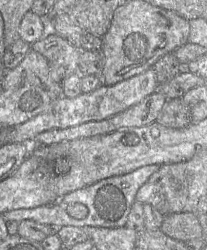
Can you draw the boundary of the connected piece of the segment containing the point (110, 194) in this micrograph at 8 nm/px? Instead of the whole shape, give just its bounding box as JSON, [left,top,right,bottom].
[57,165,159,227]

